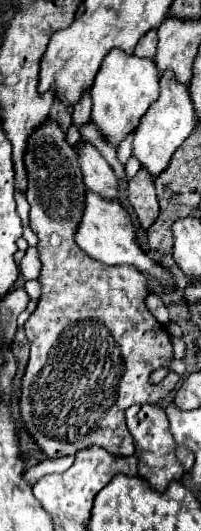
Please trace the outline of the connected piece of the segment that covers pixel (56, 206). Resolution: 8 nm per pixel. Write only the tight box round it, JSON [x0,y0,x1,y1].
[20,118,180,458]

